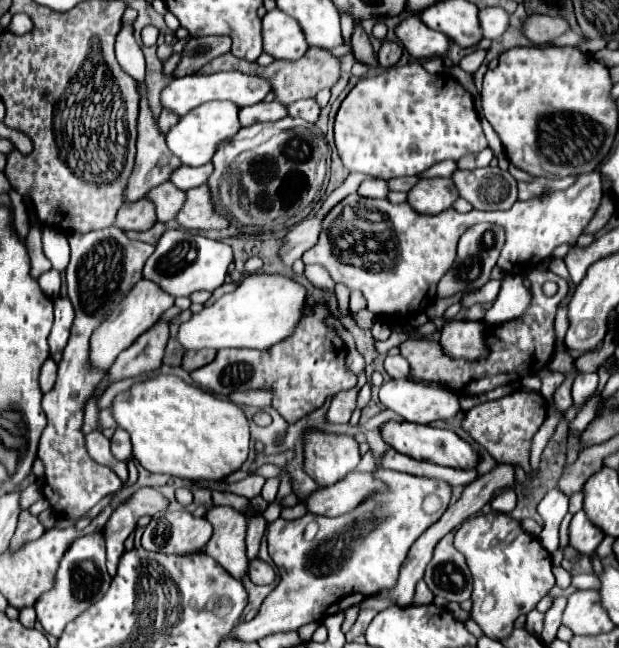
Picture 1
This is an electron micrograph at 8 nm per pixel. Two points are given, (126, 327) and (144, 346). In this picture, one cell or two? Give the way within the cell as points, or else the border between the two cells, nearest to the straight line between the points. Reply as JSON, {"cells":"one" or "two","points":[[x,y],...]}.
{"cells":"two","points":[[106,373],[116,361],[116,358],[127,347],[130,347],[139,338],[139,335],[145,334],[159,321]]}

